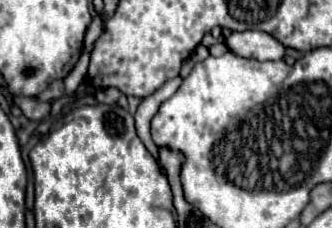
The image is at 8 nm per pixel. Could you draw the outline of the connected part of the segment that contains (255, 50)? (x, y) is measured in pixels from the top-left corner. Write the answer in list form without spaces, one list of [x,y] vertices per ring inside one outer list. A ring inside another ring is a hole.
[[[231,32],[225,44],[233,54],[243,58],[281,60],[285,56],[285,46],[265,32]]]

